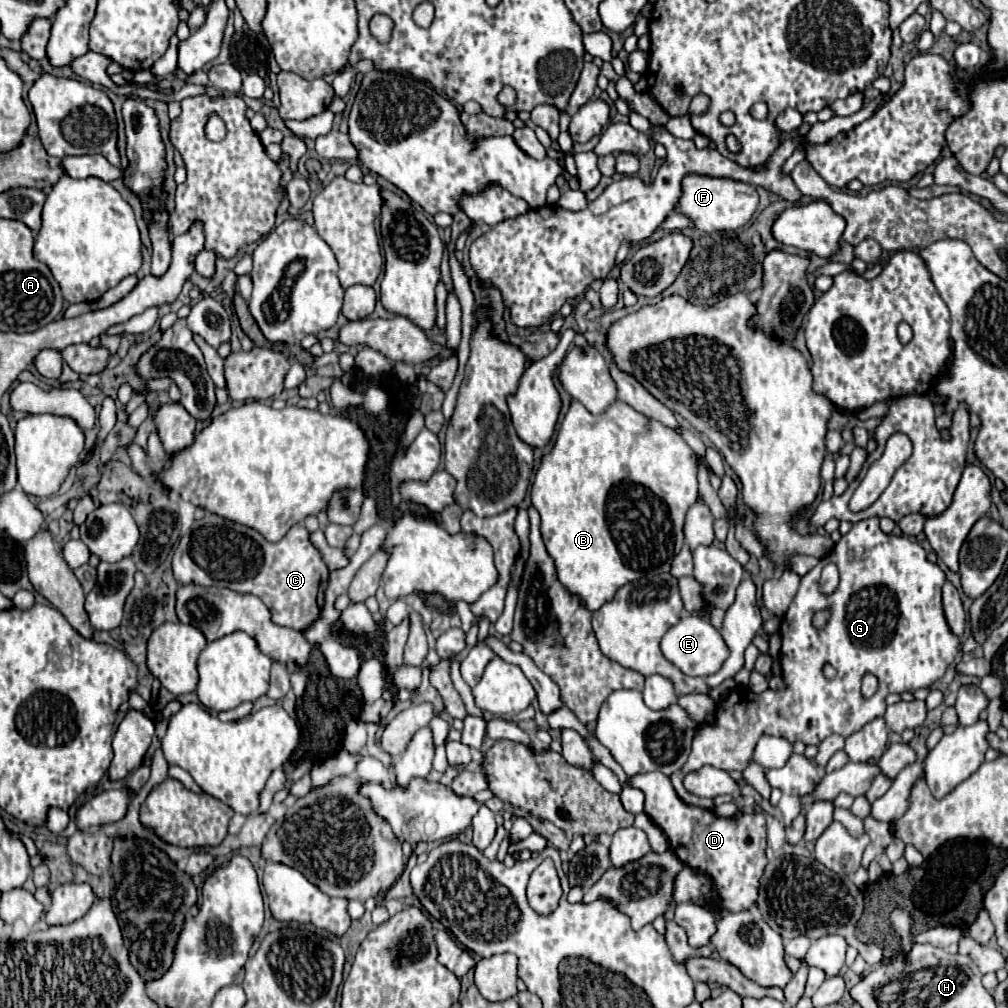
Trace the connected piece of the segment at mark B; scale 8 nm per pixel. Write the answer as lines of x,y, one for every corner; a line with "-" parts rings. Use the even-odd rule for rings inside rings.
616,399
612,405
608,405
608,409
604,413
592,415
584,405
578,405
578,401
570,401
570,409
568,409
568,413
566,413
566,417
564,417
564,421
558,429
556,443
554,443
552,451
542,457
540,467
536,469
534,483
532,483
532,505
540,513
542,539
544,539
544,545
546,545
550,557
556,561
556,571
558,571
560,583
564,587
568,587
572,593
580,595
584,599
584,605
590,611
596,611
596,609
600,609
600,605
604,601
610,601
614,597
614,593
616,593
616,589
620,589
620,585
626,585
628,581
634,581
634,579
640,579
640,577
646,577
648,573
668,573
672,557
676,553
680,553
682,543
684,543
682,527
684,527
686,511
698,499
696,471
698,471
698,459
696,459
694,451
684,443
684,439
674,429
670,429
670,427
662,425
660,421
654,421
654,419
638,413
628,403

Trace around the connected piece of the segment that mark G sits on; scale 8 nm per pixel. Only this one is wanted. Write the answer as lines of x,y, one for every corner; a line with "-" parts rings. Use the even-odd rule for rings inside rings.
872,517
868,521
860,521
852,525
852,529
842,535
842,539
834,545
832,553
828,557
822,557
820,563
802,577
800,589
790,603
790,609
786,611
782,625
780,625
780,637
782,637
782,649
780,649
780,665
782,665
782,679
786,683
786,691
764,691
760,695
748,693
748,689
738,687
734,693
730,693
718,707
716,721
704,723
696,731
696,741
692,741
692,753
682,769
682,773
700,769
702,765
714,765
718,769
730,771
738,769
742,771
750,759
754,745
762,733
786,737
790,743
802,741
804,745
820,745
822,739
828,735
842,735
848,737
862,729
868,721
882,717
886,703
884,697
888,693
914,693
920,687
932,687
938,679
944,677
948,665
956,661
960,639
952,633
942,607
942,585
946,581
944,571
930,563
926,557
926,551
920,543
910,541
908,537
900,535
886,535
878,527
878,517
-
826,563
834,563
840,569
840,585
834,595
826,597
818,591
818,579
820,571
-
828,609
830,619
822,629
816,629
812,623
812,617
820,611
-
824,665
832,665
836,669
836,677
828,679
824,677
822,669
-
866,673
872,673
878,677
878,691
872,697
862,697
860,683

